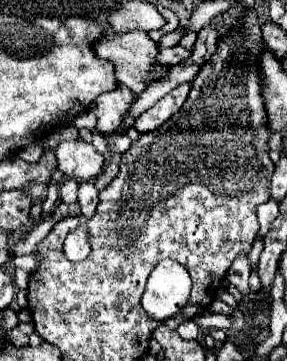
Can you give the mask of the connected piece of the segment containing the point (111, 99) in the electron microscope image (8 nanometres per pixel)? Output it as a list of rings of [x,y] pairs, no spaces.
[[[119,85],[111,93],[103,93],[91,105],[97,115],[97,131],[105,137],[119,133],[123,123],[127,123],[127,119],[129,119],[129,111],[133,107],[135,97],[137,95],[125,85]]]

